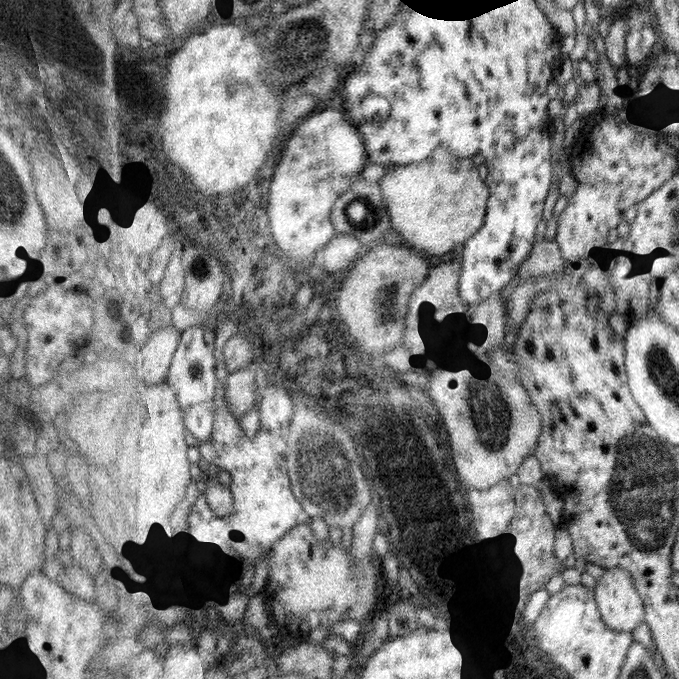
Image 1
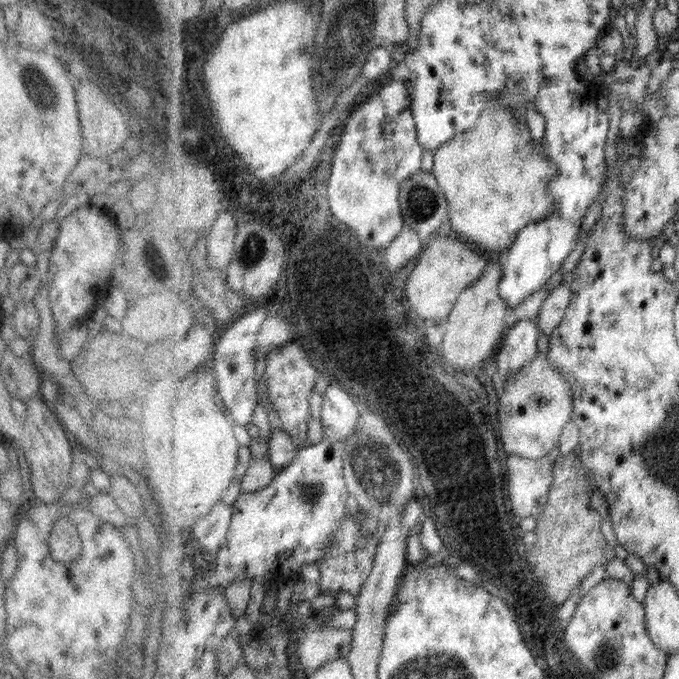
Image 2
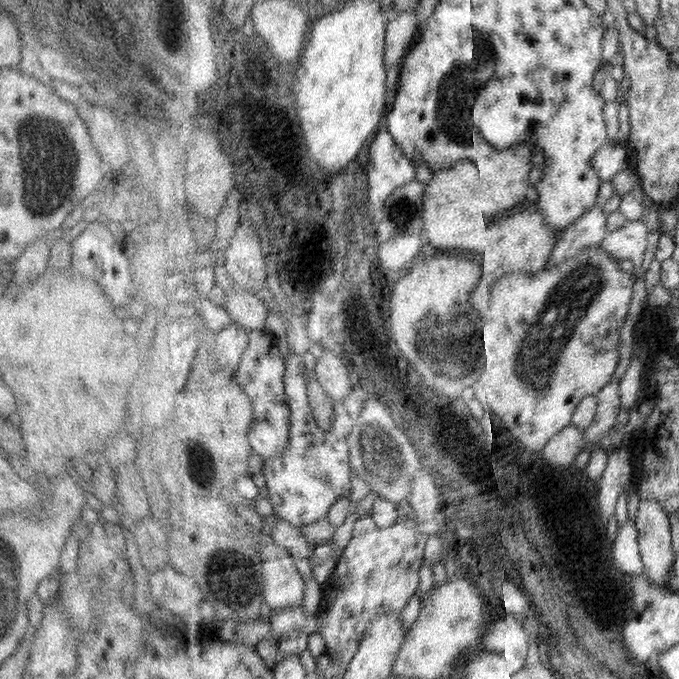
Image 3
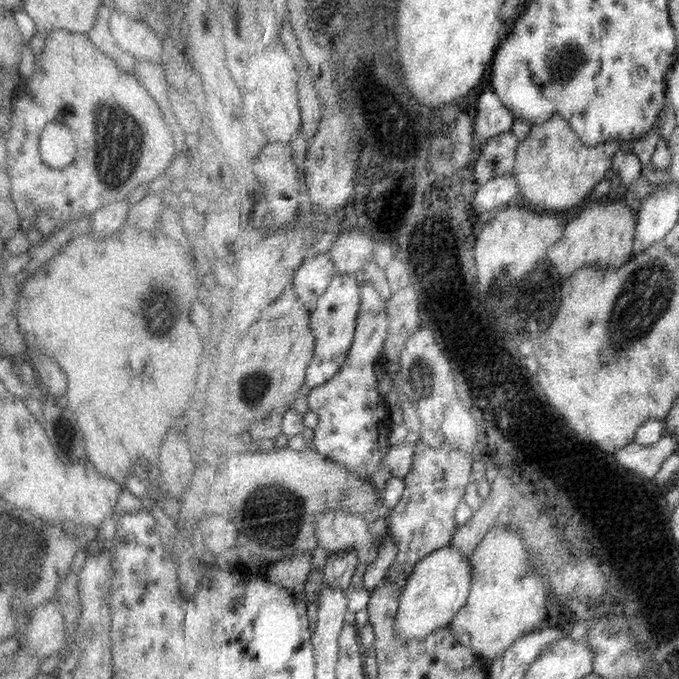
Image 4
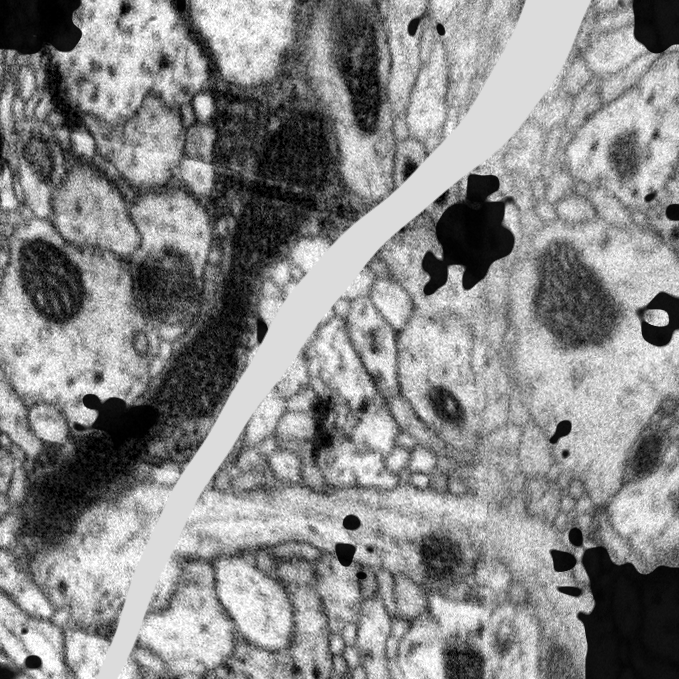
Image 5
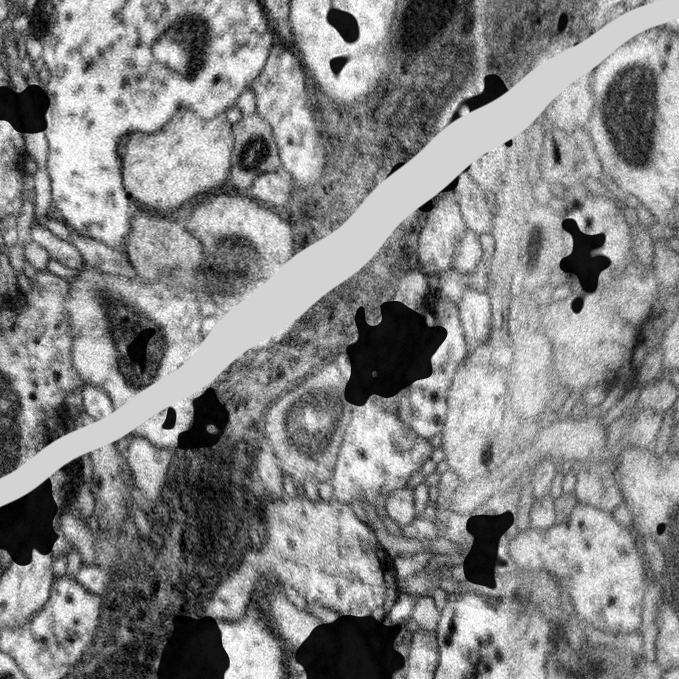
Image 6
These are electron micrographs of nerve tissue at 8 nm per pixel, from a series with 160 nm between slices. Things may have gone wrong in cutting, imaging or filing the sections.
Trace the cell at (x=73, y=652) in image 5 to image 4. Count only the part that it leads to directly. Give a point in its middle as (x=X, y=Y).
(x=561, y=666)

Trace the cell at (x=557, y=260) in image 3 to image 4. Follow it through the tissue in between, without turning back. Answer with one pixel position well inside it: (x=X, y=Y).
(x=660, y=213)

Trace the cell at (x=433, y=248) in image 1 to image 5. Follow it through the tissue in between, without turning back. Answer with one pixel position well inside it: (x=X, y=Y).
(x=144, y=151)

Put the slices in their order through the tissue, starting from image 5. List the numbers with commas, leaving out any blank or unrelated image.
5, 4, 3, 6, 1, 2

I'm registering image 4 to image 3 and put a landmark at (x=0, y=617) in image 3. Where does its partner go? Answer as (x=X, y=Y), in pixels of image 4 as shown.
(x=24, y=601)

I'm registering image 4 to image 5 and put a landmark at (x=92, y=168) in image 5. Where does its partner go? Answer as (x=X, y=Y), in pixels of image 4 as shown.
(x=614, y=174)

